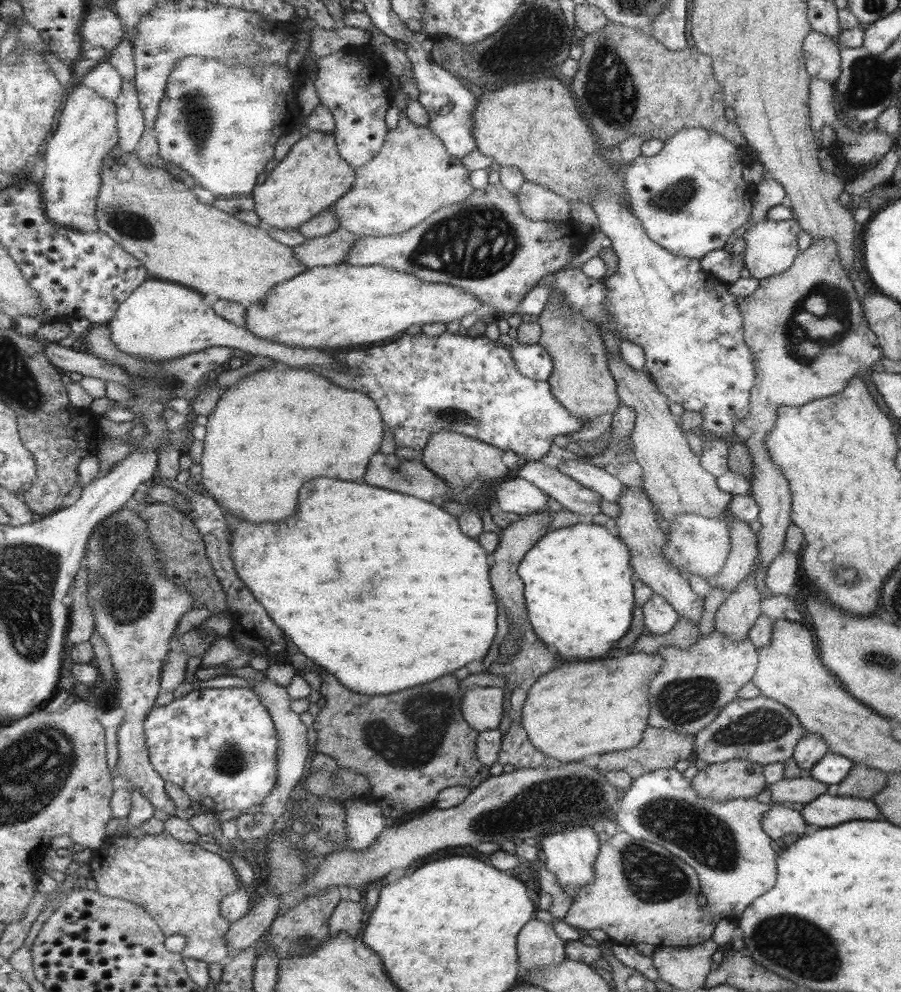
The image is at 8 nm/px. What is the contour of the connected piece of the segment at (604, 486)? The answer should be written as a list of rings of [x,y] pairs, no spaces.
[[[576,459],[559,460],[557,471],[576,479],[581,486],[597,491],[600,497],[607,502],[616,502],[620,497],[623,485],[614,477],[611,470],[601,470],[591,466],[586,461]]]

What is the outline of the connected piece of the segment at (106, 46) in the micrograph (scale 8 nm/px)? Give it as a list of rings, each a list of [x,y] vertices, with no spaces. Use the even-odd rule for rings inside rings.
[[[106,7],[96,8],[87,13],[86,17],[85,26],[81,30],[86,45],[100,46],[110,54],[128,37],[121,17]]]

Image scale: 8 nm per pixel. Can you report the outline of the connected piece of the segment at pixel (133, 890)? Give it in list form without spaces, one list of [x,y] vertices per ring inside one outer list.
[[[169,833],[145,835],[142,839],[113,837],[101,848],[93,850],[89,870],[101,894],[140,904],[153,915],[166,936],[182,935],[186,940],[186,947],[182,952],[185,959],[194,958],[209,964],[215,962],[224,965],[233,956],[227,937],[231,922],[220,912],[224,898],[242,888],[239,887],[239,874],[228,855],[209,852],[197,843],[177,840]]]

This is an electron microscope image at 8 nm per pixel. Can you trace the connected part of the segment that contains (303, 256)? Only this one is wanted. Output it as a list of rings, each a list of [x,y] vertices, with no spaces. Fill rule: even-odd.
[[[346,231],[345,237],[333,232],[325,236],[305,239],[303,244],[293,246],[292,250],[305,268],[324,267],[342,263],[345,252],[351,248],[354,240],[355,236],[350,232]]]

